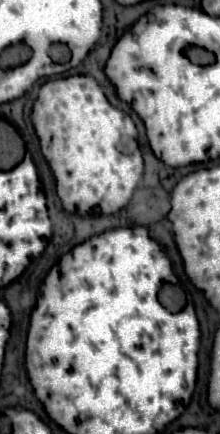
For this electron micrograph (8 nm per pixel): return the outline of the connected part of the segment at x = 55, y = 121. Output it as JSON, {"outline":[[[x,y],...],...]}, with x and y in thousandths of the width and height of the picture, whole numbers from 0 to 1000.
{"outline":[[[327,173],[300,182],[209,187],[182,200],[182,219],[145,247],[145,283],[155,302],[182,320],[182,343],[227,380],[245,412],[255,412],[255,445],[309,491],[336,495],[400,495],[409,477],[455,472],[473,495],[545,486],[600,454],[655,389],[645,353],[627,339],[627,302],[609,279],[555,260],[545,251],[509,247],[455,205],[455,196],[400,173]]]}

